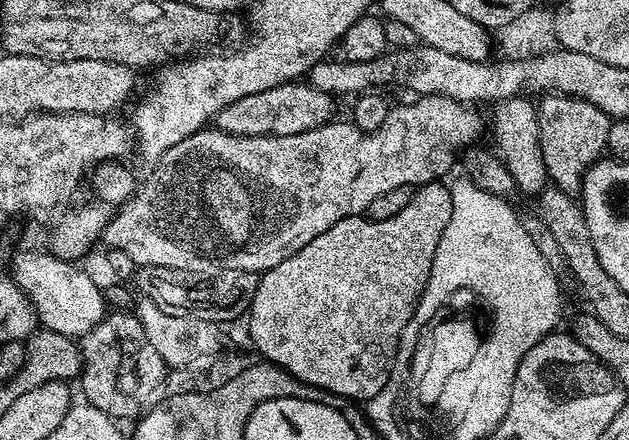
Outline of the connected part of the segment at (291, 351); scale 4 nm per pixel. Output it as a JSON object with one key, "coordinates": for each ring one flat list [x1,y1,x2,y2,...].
{"coordinates":[[436,180,426,182,425,185,418,187,412,193,409,204,405,204,405,208,401,208,401,212,397,212,397,216,393,216,389,220,373,222,366,216,337,220,337,224,325,228,325,232,321,232,321,236,313,236,313,240,309,240,309,244,305,244,305,248,301,248,296,254,291,254,289,260,281,260,281,264,277,264,273,269,262,271,259,287,251,301,249,311,251,319,247,322,256,348,263,353,260,355,266,361,285,368,290,374,300,378,302,382,308,382,317,388,325,388,328,395,340,394,338,396,340,399,354,400,359,404,366,403,368,398,377,396,377,392,381,392,381,388,385,388,385,384,389,380,391,362,395,358,397,344,401,340,401,332,405,328,405,324,409,324,409,320,425,292,425,284,431,275,437,244,441,244,441,236,445,232,445,224,449,224,449,216,453,216,451,187,447,184,442,186,443,184,442,181]]}

